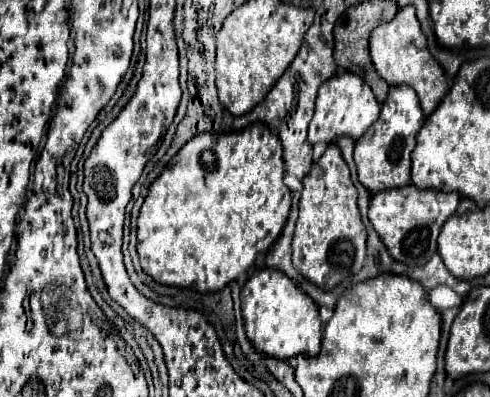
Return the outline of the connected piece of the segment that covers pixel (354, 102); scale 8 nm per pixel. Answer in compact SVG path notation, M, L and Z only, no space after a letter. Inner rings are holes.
M338 72L318 90L316 112L308 130L308 142L312 146L318 142L330 144L338 136L350 136L352 140L358 140L378 120L378 116L380 104L374 98L372 90L366 86L366 82L352 72Z

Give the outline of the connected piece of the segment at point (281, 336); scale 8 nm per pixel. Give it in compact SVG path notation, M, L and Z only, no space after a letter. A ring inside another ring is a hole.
M258 270L244 284L240 300L244 330L256 352L278 360L288 360L298 354L316 356L320 352L322 322L318 316L318 306L286 274L280 274L280 270Z

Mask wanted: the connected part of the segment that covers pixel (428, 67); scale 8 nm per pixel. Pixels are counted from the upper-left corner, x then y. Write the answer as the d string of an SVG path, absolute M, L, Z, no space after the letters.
M414 6L400 8L394 20L390 20L386 24L380 24L372 32L372 36L370 36L370 56L372 56L372 62L374 62L374 66L378 70L378 74L390 86L406 84L406 86L410 86L410 88L416 90L416 94L420 98L420 104L422 104L422 110L424 110L426 116L430 116L436 110L436 106L440 104L440 100L448 92L444 70L428 54L426 38L424 38L422 30L420 30Z

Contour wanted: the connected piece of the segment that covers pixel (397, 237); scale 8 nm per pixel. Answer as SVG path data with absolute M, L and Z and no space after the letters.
M416 186L382 190L372 196L368 218L386 244L390 256L406 266L424 266L436 252L436 238L444 222L456 212L460 194L456 192L438 192L438 190L420 190Z

